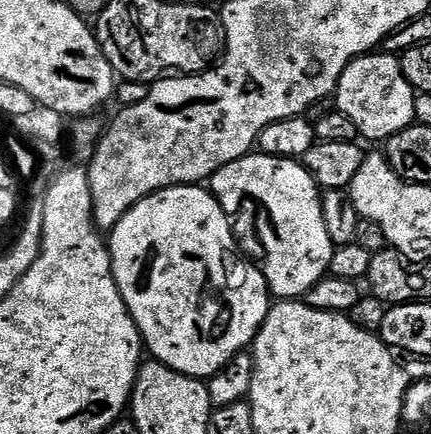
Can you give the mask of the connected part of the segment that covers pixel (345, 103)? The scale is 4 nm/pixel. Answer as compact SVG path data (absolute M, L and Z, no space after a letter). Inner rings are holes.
M374 52L359 56L346 67L333 93L336 111L349 118L364 139L385 142L393 134L413 125L415 119L415 90L410 86L400 64L392 53Z

